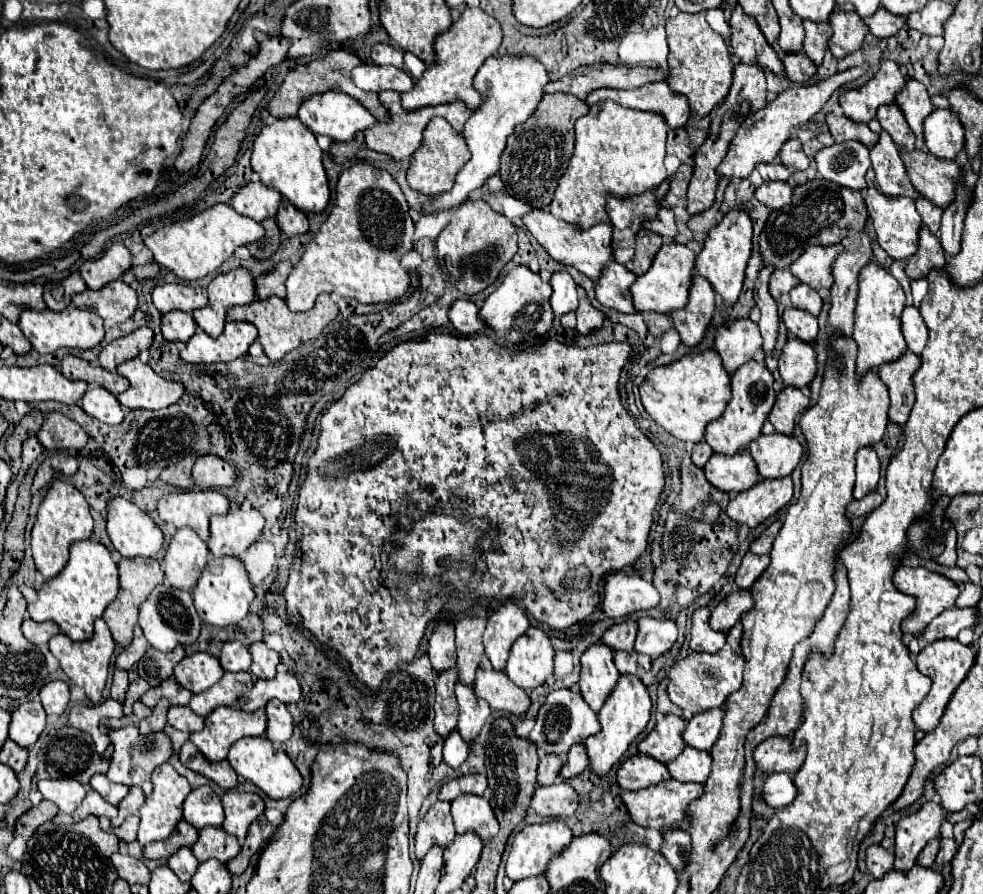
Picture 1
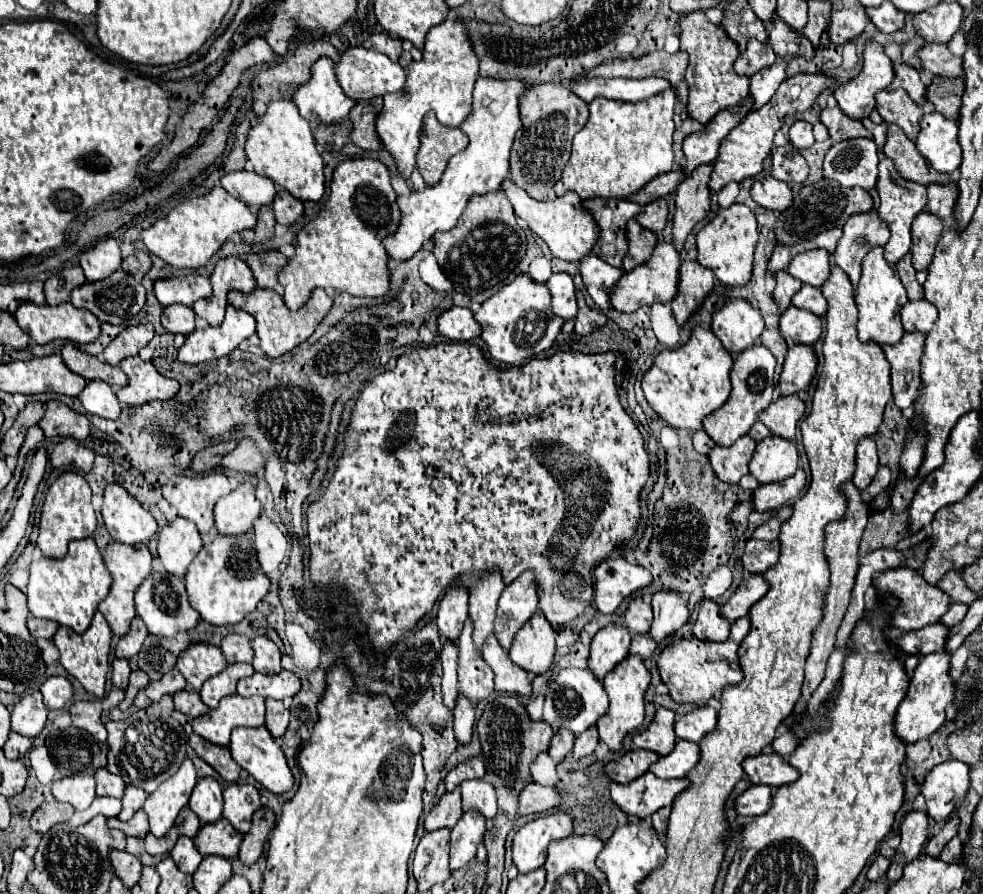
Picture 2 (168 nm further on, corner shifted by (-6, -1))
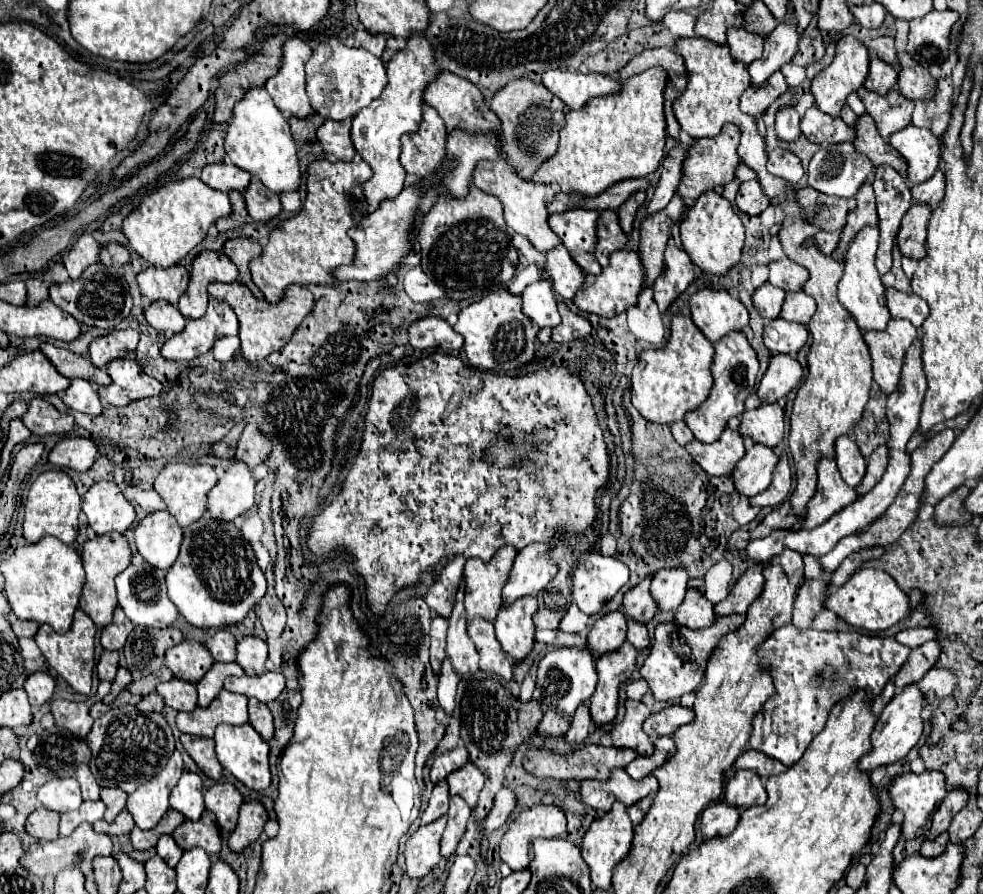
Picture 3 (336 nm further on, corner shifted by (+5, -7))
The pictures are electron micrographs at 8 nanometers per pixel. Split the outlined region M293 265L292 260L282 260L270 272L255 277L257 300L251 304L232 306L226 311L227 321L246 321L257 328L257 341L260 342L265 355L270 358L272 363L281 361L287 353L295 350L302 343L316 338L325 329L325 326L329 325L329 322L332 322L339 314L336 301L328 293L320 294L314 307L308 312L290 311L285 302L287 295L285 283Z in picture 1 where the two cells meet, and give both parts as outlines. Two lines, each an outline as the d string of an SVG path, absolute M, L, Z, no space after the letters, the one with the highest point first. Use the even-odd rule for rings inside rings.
M282 260L270 272L255 277L257 299L268 298L269 296L285 299L287 295L285 283L293 265L292 260Z
M328 293L320 294L314 303L314 307L308 312L292 312L285 299L269 296L264 299L257 299L251 304L237 305L228 308L226 311L227 321L246 321L257 328L257 341L264 348L265 355L272 363L281 361L287 353L295 350L302 343L306 343L321 334L329 322L332 322L338 315L338 305Z

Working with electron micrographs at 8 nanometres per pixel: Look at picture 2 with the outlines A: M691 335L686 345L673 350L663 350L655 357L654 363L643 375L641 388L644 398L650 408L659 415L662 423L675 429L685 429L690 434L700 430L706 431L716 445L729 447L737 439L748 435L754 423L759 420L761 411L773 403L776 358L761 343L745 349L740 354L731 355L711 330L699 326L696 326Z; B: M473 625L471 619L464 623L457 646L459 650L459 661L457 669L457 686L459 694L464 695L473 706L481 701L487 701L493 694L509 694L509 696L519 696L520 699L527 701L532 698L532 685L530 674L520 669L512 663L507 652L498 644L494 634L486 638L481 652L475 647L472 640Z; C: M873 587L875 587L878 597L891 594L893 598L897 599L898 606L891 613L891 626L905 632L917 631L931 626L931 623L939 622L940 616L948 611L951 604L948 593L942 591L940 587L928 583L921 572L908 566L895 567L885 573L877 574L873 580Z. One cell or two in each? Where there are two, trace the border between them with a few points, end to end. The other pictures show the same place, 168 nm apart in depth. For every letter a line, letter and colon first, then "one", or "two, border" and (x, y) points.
A: two, border (732, 355), (732, 366), (729, 372), (730, 394), (721, 406), (702, 421), (703, 429)
B: two, border (481, 652), (480, 654), (484, 662), (494, 675), (493, 682), (496, 692)
C: one

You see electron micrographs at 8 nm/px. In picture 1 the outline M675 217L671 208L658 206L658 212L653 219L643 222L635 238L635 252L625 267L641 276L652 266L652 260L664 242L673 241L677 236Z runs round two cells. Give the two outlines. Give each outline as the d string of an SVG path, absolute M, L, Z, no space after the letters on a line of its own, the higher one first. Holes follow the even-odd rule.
M658 206L658 212L653 219L643 222L643 227L659 234L664 242L673 241L677 236L676 226L673 210L661 206Z
M641 227L635 238L635 252L632 259L626 262L625 267L635 274L641 276L652 266L652 260L660 250L664 241L659 234L647 230L646 227Z

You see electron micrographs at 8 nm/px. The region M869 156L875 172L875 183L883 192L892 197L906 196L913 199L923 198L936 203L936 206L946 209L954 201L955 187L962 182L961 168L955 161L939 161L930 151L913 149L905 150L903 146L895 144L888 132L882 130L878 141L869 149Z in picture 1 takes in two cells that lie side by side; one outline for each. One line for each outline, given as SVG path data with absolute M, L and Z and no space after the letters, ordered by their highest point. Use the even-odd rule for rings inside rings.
M882 130L878 141L869 149L869 156L875 172L875 183L883 192L892 197L906 196L913 199L921 195L912 186L897 144L888 132Z
M897 145L897 147L910 182L918 191L918 194L936 203L936 206L940 206L940 208L946 209L947 206L950 206L954 201L955 187L957 187L958 183L962 182L959 164L955 161L939 161L938 158L930 154L930 151L922 151L920 149L908 151L903 146Z

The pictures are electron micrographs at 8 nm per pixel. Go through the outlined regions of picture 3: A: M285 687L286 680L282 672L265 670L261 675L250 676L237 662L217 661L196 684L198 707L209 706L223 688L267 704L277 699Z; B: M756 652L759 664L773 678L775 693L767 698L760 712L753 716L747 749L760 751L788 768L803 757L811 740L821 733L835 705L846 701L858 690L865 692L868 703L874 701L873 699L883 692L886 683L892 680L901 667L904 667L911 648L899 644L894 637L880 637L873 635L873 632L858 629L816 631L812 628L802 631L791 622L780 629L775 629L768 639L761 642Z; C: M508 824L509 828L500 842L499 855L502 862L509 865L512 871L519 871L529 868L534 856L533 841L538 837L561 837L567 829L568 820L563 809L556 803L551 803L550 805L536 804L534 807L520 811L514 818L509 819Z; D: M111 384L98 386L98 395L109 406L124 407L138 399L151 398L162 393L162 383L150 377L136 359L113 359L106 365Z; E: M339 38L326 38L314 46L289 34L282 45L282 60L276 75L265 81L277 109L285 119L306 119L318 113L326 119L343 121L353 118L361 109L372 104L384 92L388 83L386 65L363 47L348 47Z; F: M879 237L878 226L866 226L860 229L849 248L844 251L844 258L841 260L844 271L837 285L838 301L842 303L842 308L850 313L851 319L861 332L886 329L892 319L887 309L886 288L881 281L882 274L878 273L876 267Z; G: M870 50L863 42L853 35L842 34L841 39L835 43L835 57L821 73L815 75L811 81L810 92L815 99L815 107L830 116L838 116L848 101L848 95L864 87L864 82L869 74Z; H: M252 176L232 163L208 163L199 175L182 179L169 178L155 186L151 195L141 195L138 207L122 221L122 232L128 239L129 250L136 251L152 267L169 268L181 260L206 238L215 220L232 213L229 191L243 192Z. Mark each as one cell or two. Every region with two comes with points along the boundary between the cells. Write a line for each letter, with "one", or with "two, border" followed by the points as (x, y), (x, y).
A: two, border (245, 674), (227, 676), (223, 680), (224, 687)
B: one
C: one
D: one
E: two, border (313, 46), (308, 58), (304, 62), (303, 68), (304, 91), (315, 112)
F: one
G: one
H: two, border (199, 175), (210, 188), (221, 190), (227, 194)

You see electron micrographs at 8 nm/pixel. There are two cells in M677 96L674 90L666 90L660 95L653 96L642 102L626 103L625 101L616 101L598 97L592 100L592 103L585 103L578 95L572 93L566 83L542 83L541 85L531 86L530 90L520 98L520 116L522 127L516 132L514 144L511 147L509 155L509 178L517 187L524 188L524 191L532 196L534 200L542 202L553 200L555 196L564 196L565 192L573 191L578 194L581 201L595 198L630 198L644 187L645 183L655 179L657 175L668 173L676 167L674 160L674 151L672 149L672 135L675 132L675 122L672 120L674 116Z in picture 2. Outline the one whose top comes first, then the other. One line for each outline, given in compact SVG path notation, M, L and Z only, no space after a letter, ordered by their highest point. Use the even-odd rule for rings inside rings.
M542 83L531 86L520 98L520 116L522 127L516 132L509 155L509 178L534 200L553 200L554 187L570 159L574 135L589 119L589 104L572 93L566 83Z
M666 90L642 102L626 103L598 97L589 104L589 119L572 141L571 155L564 167L560 181L554 187L555 196L573 191L581 201L595 198L630 198L657 175L668 173L676 167L672 149L675 132L674 116L677 96L674 90Z

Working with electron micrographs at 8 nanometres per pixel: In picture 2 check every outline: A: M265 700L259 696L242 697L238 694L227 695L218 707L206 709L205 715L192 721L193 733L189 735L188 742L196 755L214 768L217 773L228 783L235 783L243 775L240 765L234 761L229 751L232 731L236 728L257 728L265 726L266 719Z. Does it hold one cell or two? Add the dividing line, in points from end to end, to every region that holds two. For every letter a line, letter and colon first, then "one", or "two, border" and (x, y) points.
A: two, border (193, 733), (195, 732), (212, 743), (228, 748)

